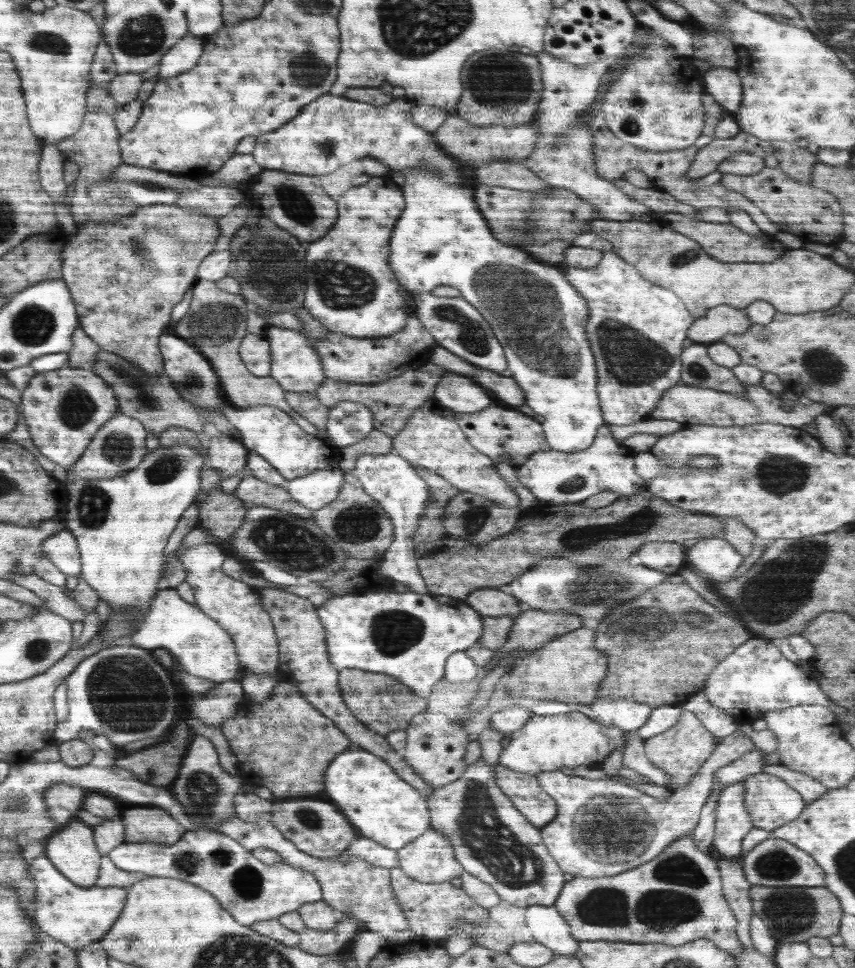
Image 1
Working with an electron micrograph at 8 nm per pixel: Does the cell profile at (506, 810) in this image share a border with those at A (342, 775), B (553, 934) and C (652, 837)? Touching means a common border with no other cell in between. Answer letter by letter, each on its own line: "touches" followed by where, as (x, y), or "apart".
A: touches (428, 812)
B: touches (538, 904)
C: touches (549, 852)

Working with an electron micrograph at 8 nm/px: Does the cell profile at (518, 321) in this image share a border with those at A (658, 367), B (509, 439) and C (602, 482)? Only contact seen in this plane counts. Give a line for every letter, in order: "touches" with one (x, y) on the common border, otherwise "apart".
A: touches (587, 339)
B: touches (544, 436)
C: touches (581, 449)

